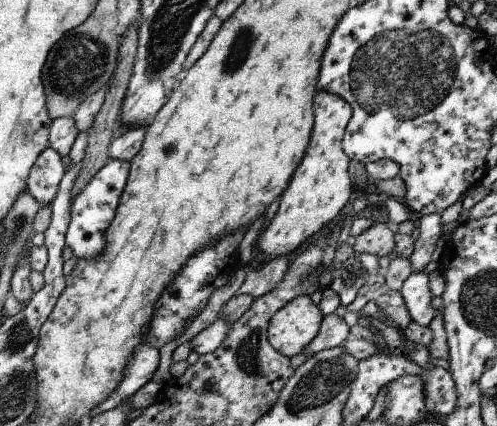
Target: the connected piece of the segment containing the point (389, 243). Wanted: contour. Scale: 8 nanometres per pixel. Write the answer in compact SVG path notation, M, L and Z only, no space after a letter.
M383 221L375 223L363 233L360 233L355 240L354 251L360 253L372 253L378 258L394 254L395 240L394 233Z

